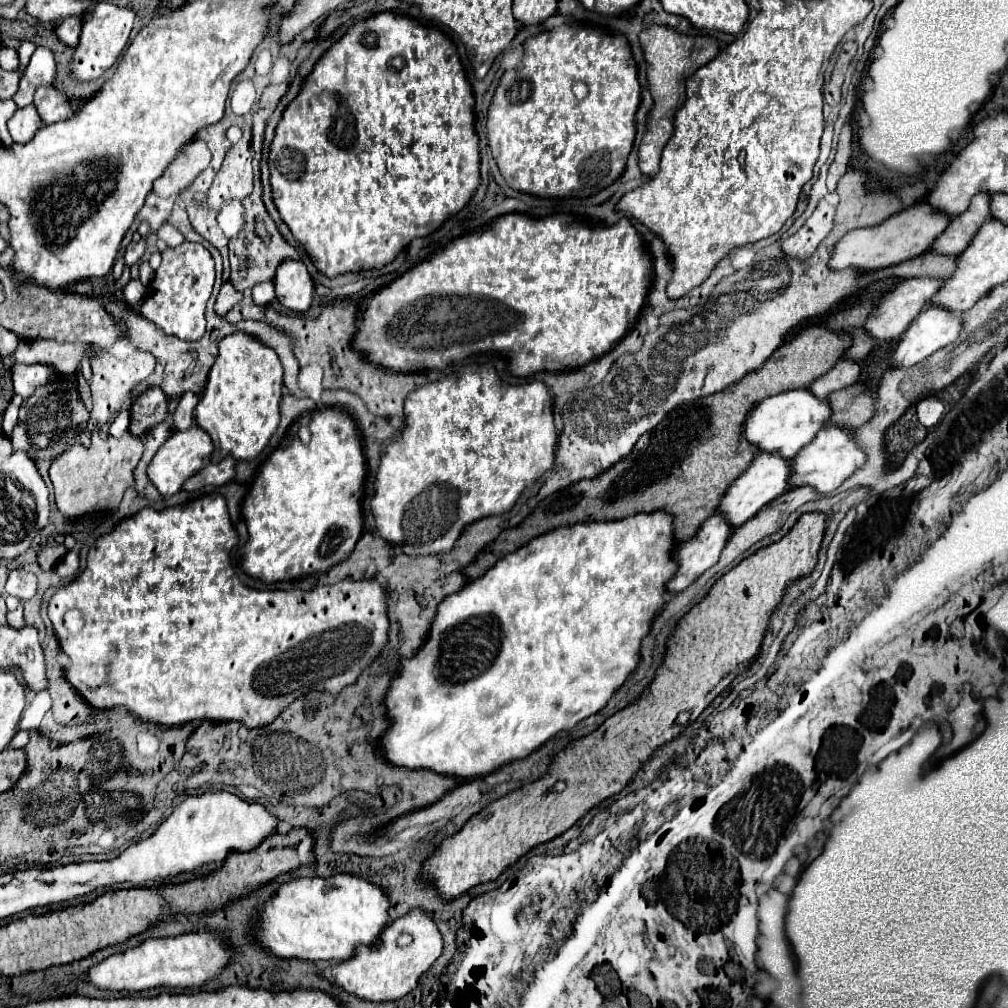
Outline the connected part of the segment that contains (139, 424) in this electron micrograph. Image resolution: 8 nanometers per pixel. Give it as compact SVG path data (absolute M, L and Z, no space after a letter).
M150 387L138 395L130 407L130 433L140 437L144 431L150 431L168 413L168 399L158 387Z

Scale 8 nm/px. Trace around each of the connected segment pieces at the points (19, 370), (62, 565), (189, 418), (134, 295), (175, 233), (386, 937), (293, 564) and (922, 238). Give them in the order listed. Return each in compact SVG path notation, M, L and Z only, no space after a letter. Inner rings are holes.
M14 363L12 365L14 391L24 399L28 399L38 385L50 381L50 377L52 377L52 367L48 365L40 365L40 363L34 363L34 365Z
M72 549L72 551L66 551L66 555L58 561L56 573L58 573L60 577L74 577L74 575L78 573L78 567L80 567L78 553Z
M194 393L182 395L182 399L174 411L174 417L172 417L172 429L174 431L184 431L186 427L190 427L194 423L196 403L198 403L198 395L194 395Z
M132 279L132 281L122 289L122 297L124 297L124 301L126 301L130 307L140 305L140 301L144 299L144 293L146 293L146 287L140 283L140 279Z
M164 223L164 225L158 229L158 237L164 239L168 247L178 247L178 245L181 245L185 240L183 235L170 223Z
M410 911L408 915L396 919L392 925L382 929L378 943L374 947L358 947L354 959L334 963L320 975L332 985L352 993L364 1001L394 1001L408 995L418 979L442 953L442 935L434 921L424 911Z
M324 407L298 417L288 427L284 439L280 441L280 447L262 465L242 501L242 515L250 535L246 545L242 547L242 569L264 583L274 583L320 575L346 559L352 553L358 537L362 535L360 501L364 475L366 461L362 453L360 431L348 413L338 411L336 407ZM304 419L308 419L306 427L312 435L308 445L304 445L298 437L298 429L304 425Z
M916 203L898 215L892 215L886 219L886 223L866 227L866 229L856 229L844 235L830 257L830 267L832 271L842 271L842 269L856 269L856 271L876 271L884 269L890 265L898 265L902 261L908 261L912 257L918 257L926 253L932 245L932 241L948 227L950 217L942 215L938 211L932 211L926 203Z

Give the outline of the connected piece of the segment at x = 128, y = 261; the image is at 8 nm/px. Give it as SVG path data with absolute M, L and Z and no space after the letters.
M144 239L139 240L138 242L132 241L126 248L124 253L125 264L130 267L134 265L144 253Z

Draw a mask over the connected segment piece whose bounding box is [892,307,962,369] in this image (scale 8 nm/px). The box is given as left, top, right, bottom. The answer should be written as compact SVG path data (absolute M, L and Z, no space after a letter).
M928 307L900 335L892 351L892 365L896 369L908 369L956 341L960 331L962 319L958 315L940 307Z

